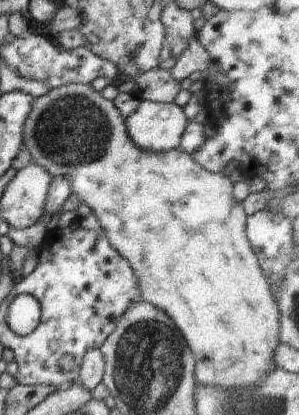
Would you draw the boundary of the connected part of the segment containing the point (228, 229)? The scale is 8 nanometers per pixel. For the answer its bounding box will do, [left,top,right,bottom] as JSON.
[22,83,281,390]

